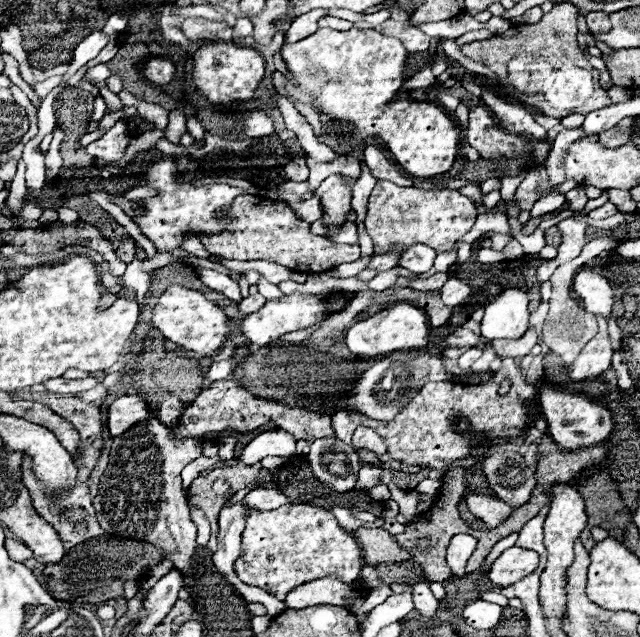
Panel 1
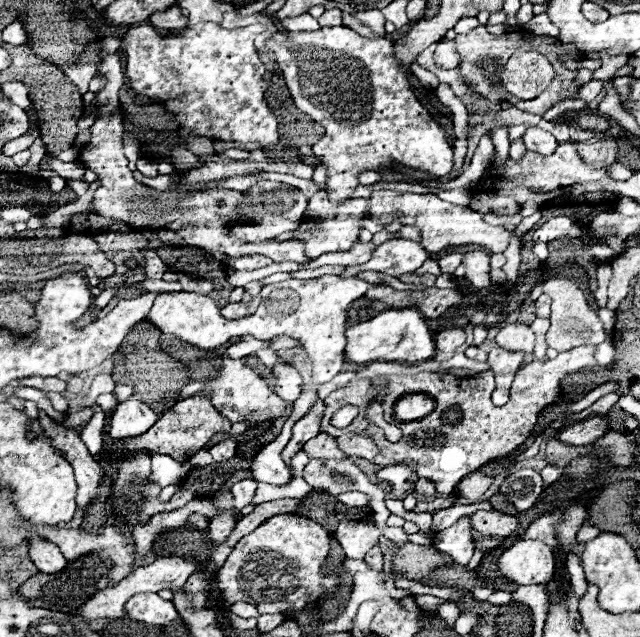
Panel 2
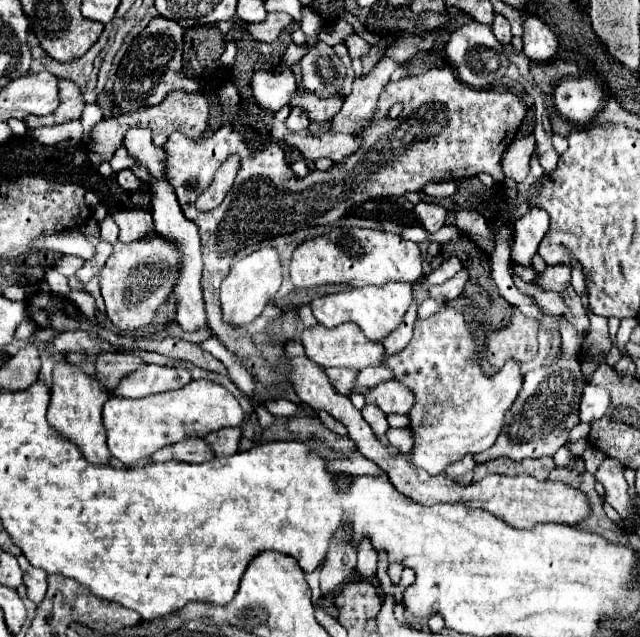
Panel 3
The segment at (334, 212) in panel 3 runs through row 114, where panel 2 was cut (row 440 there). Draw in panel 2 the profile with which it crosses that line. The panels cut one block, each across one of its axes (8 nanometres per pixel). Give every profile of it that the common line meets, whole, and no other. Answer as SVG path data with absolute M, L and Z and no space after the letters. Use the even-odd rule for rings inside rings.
M578 346L568 352L558 354L554 360L534 360L534 362L526 364L524 368L520 368L516 372L516 378L514 378L512 390L510 390L510 400L504 406L494 406L491 402L491 395L495 389L495 376L494 372L490 372L490 370L486 370L478 376L462 378L462 380L452 374L446 374L446 372L418 372L418 374L406 374L406 376L394 374L394 376L388 376L388 382L382 390L374 388L372 378L354 378L344 388L338 388L330 396L324 398L324 418L321 421L321 431L328 432L330 436L342 436L344 432L370 434L386 458L392 458L394 462L414 460L418 464L418 476L432 480L436 484L436 490L442 496L450 496L454 492L456 484L464 476L480 470L488 462L494 462L494 460L510 454L522 442L526 442L526 438L530 436L532 428L538 422L538 414L546 406L556 404L560 400L560 381L564 376L572 374L572 372L580 372L586 366L596 366L592 352L594 352L594 346ZM408 392L432 394L436 408L428 416L424 416L422 420L414 420L414 422L396 420L390 406L394 406L394 402ZM372 400L378 400L384 404L386 422L390 422L402 430L402 442L388 442L384 438L382 430L378 430L374 424L364 420L364 412L368 408L368 402L372 402ZM346 404L358 406L360 414L346 428L332 426L330 424L332 414ZM450 410L458 410L458 414L460 414L458 422L450 422L446 418L446 412L450 412ZM224 440L224 442L216 444L216 446L212 446L210 448L210 454L212 454L215 462L222 462L234 458L236 456L236 442L234 440Z

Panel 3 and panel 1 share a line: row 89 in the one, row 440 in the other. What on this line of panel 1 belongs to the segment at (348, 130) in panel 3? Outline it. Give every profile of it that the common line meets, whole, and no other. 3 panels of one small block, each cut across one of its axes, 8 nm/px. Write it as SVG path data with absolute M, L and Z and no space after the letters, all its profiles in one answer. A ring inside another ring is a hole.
M358 426L358 428L356 428L356 432L354 432L354 436L352 436L352 444L354 444L356 448L372 450L372 452L376 452L378 456L386 454L386 444L384 444L384 440L376 434L376 430L366 428L366 426Z

